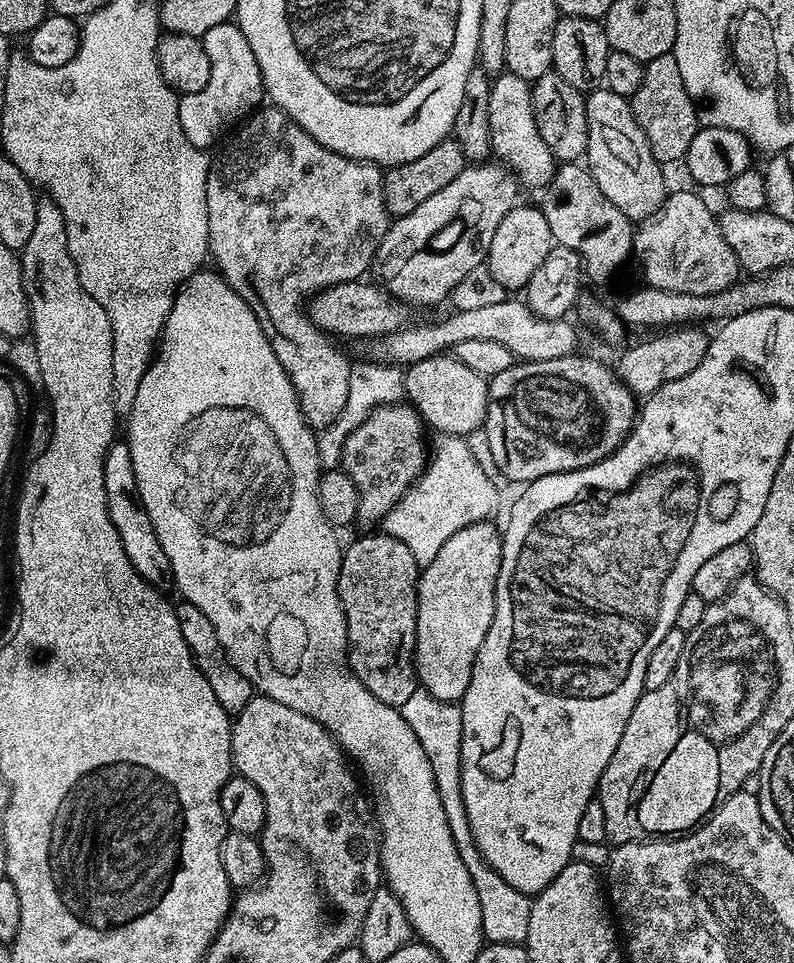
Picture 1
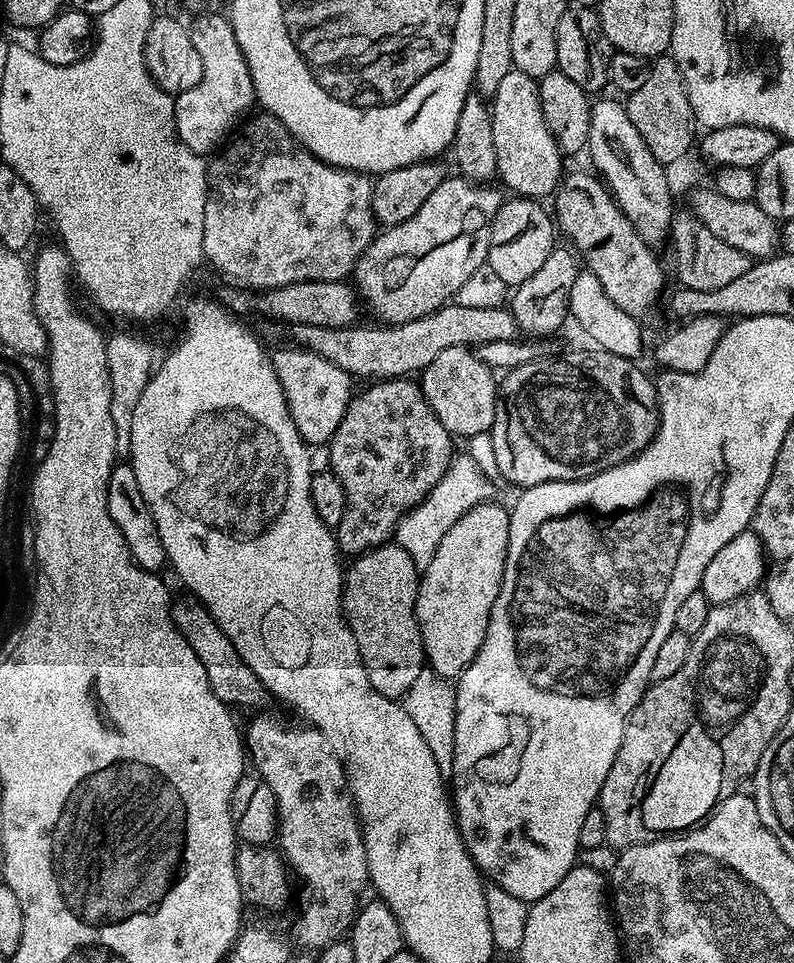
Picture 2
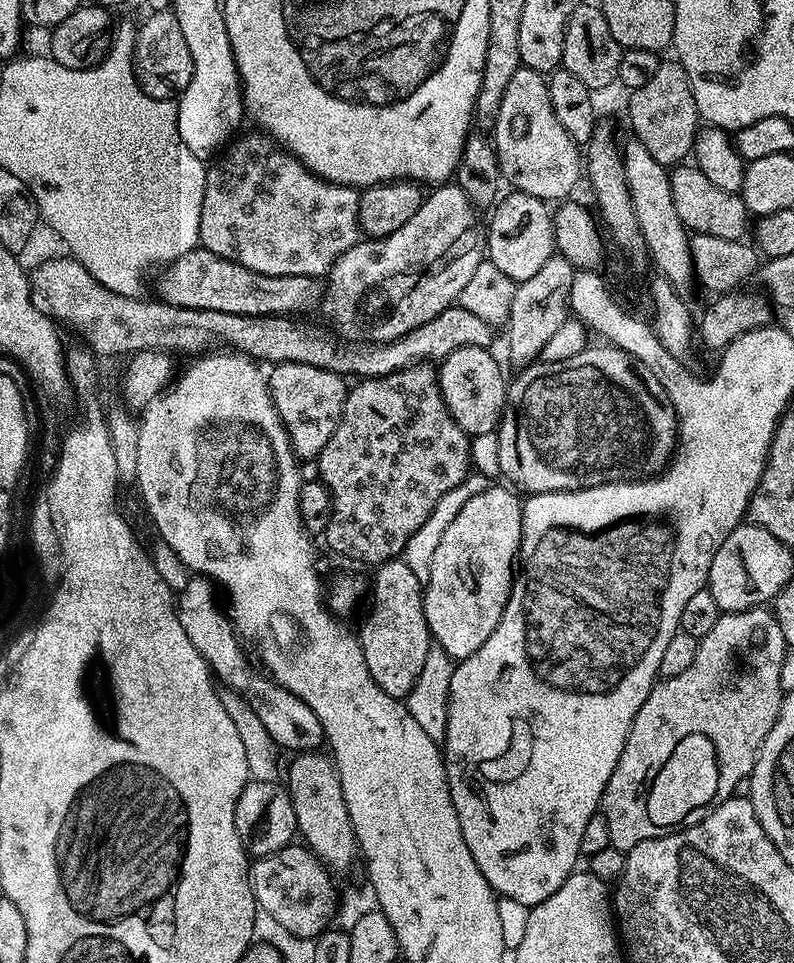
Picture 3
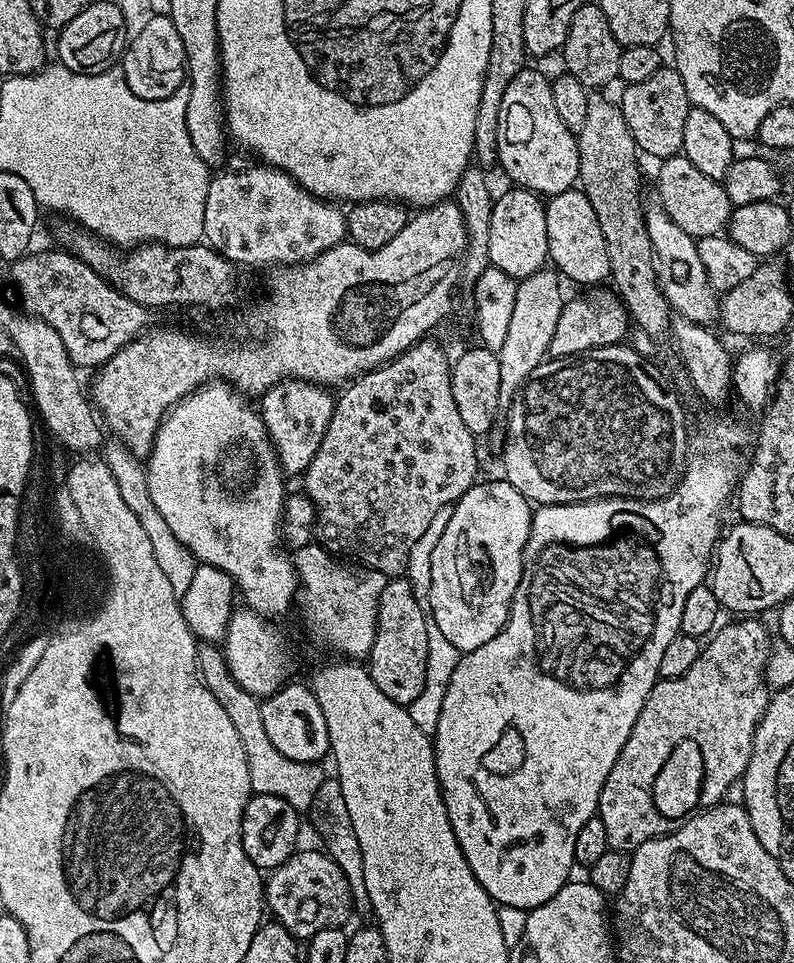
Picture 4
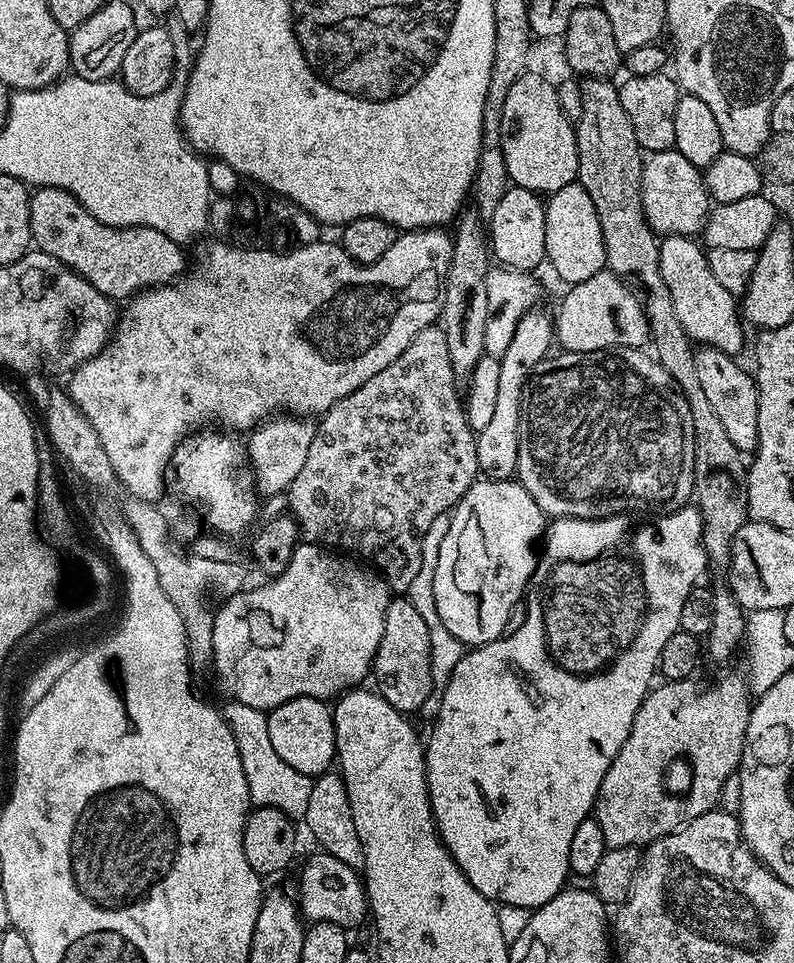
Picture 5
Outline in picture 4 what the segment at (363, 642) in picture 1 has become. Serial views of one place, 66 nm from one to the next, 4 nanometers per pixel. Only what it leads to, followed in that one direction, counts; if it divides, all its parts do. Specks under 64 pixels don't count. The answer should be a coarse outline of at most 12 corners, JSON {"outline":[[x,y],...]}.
{"outline":[[406,578],[378,598],[374,686],[409,705],[426,682],[425,605]]}

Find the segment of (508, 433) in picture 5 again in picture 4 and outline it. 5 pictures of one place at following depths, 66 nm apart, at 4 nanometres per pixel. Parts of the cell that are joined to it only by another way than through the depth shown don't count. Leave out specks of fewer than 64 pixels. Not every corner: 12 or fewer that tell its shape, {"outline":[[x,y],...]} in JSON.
{"outline":[[541,270],[516,285],[498,353],[501,405],[544,363],[566,301]]}

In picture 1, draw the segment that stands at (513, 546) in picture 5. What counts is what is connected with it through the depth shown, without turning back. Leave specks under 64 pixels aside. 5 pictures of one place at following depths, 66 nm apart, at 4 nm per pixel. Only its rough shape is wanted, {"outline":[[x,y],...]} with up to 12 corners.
{"outline":[[468,524],[416,587],[416,679],[458,702],[494,618],[503,545]]}

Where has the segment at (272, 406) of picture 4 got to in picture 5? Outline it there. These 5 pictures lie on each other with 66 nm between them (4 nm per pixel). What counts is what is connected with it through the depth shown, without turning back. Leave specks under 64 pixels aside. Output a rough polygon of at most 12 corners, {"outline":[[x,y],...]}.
{"outline":[[291,414],[247,433],[261,497],[287,493],[316,424]]}

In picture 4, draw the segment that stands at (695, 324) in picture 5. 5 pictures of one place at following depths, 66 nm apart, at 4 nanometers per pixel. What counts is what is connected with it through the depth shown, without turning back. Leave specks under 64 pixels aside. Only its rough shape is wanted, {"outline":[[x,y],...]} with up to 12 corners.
{"outline":[[659,202],[644,217],[656,273],[679,315],[712,326],[721,297]]}

